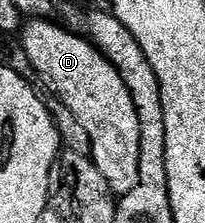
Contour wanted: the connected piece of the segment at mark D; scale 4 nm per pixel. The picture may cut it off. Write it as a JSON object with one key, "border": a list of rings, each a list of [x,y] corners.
{"border":[[[49,18],[30,19],[20,33],[20,47],[25,49],[36,79],[41,79],[53,91],[50,93],[79,118],[79,126],[87,130],[93,165],[107,178],[114,196],[120,198],[139,180],[139,114],[135,114],[135,102],[131,102],[115,66],[94,44],[53,23],[57,22]]]}

